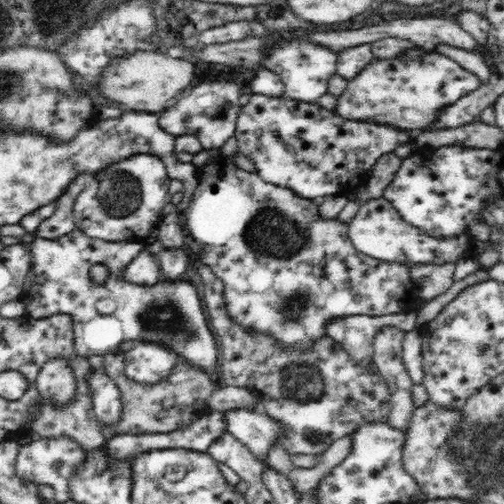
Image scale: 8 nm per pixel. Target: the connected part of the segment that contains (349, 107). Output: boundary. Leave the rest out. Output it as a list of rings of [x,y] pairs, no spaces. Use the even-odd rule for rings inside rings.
[[[425,51],[422,56],[416,56],[416,60],[409,60],[409,57],[399,55],[388,58],[388,60],[384,60],[383,57],[375,57],[370,64],[362,68],[358,76],[348,81],[344,93],[337,97],[338,106],[334,112],[346,120],[392,126],[400,131],[426,130],[436,120],[442,108],[452,106],[452,103],[474,92],[481,85],[482,82],[474,74],[437,51]]]

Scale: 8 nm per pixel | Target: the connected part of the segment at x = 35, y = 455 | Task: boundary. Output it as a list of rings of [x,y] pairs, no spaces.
[[[67,436],[60,438],[38,438],[27,445],[21,445],[15,464],[15,475],[26,483],[44,484],[54,490],[54,498],[63,503],[70,500],[69,478],[85,461],[90,450],[82,447]]]

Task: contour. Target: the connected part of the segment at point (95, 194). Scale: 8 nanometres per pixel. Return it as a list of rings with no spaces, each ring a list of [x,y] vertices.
[[[148,153],[107,165],[92,176],[75,199],[76,229],[88,237],[113,243],[142,242],[162,218],[170,181],[164,160]]]

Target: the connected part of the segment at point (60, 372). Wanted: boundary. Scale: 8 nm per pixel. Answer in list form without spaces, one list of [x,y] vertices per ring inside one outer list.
[[[65,358],[46,361],[36,377],[36,389],[42,400],[52,405],[67,405],[77,391],[69,362]]]

